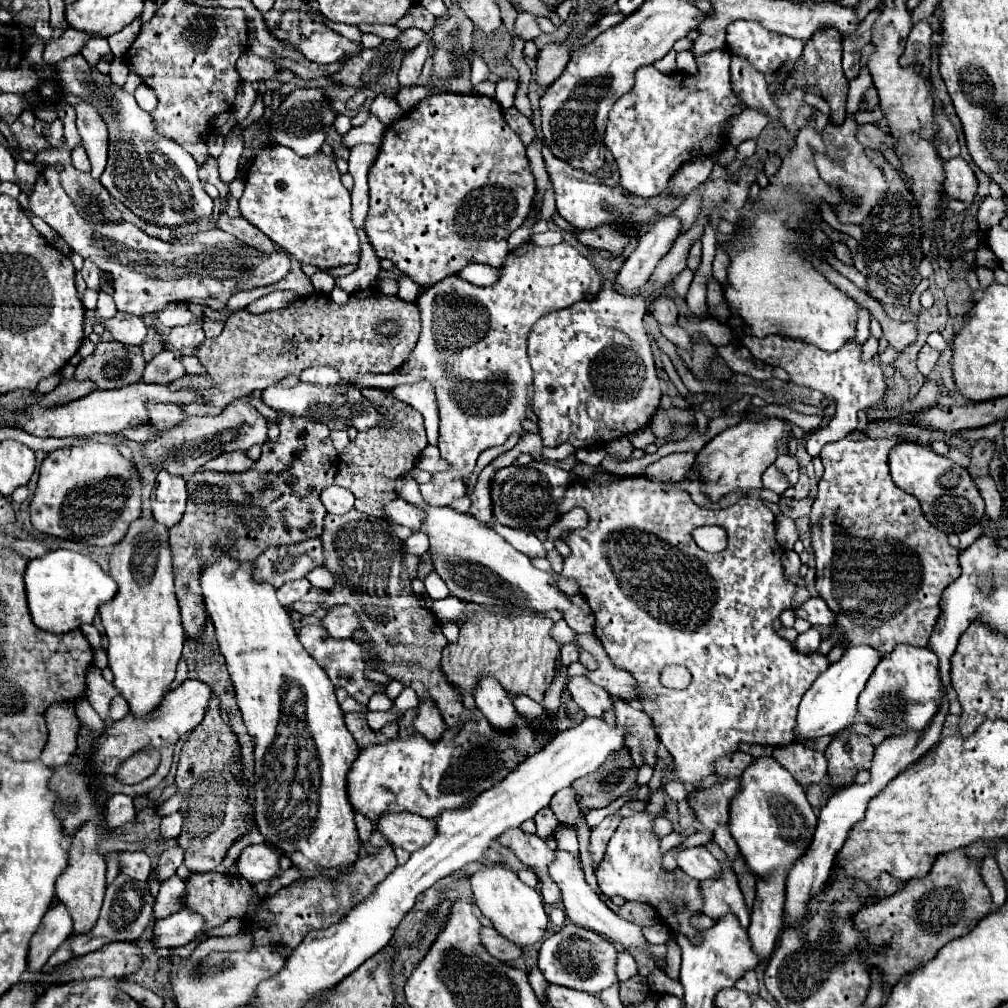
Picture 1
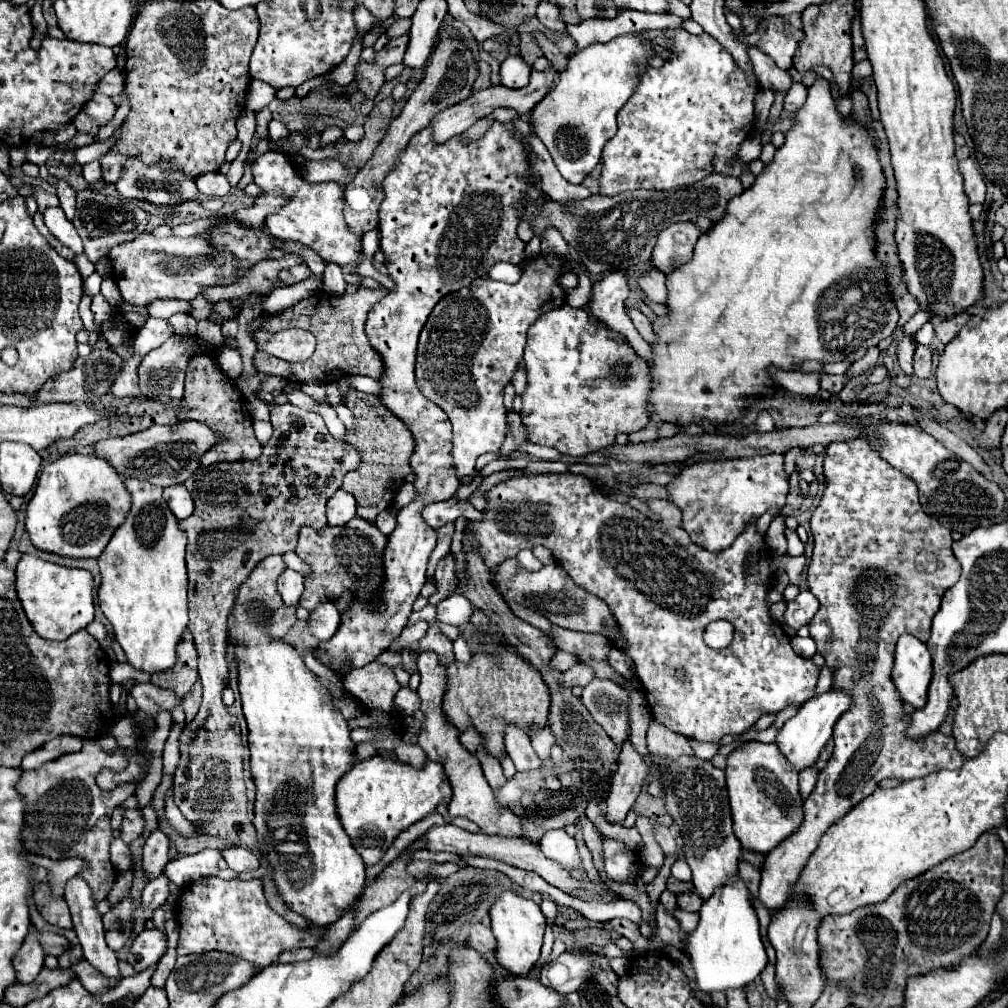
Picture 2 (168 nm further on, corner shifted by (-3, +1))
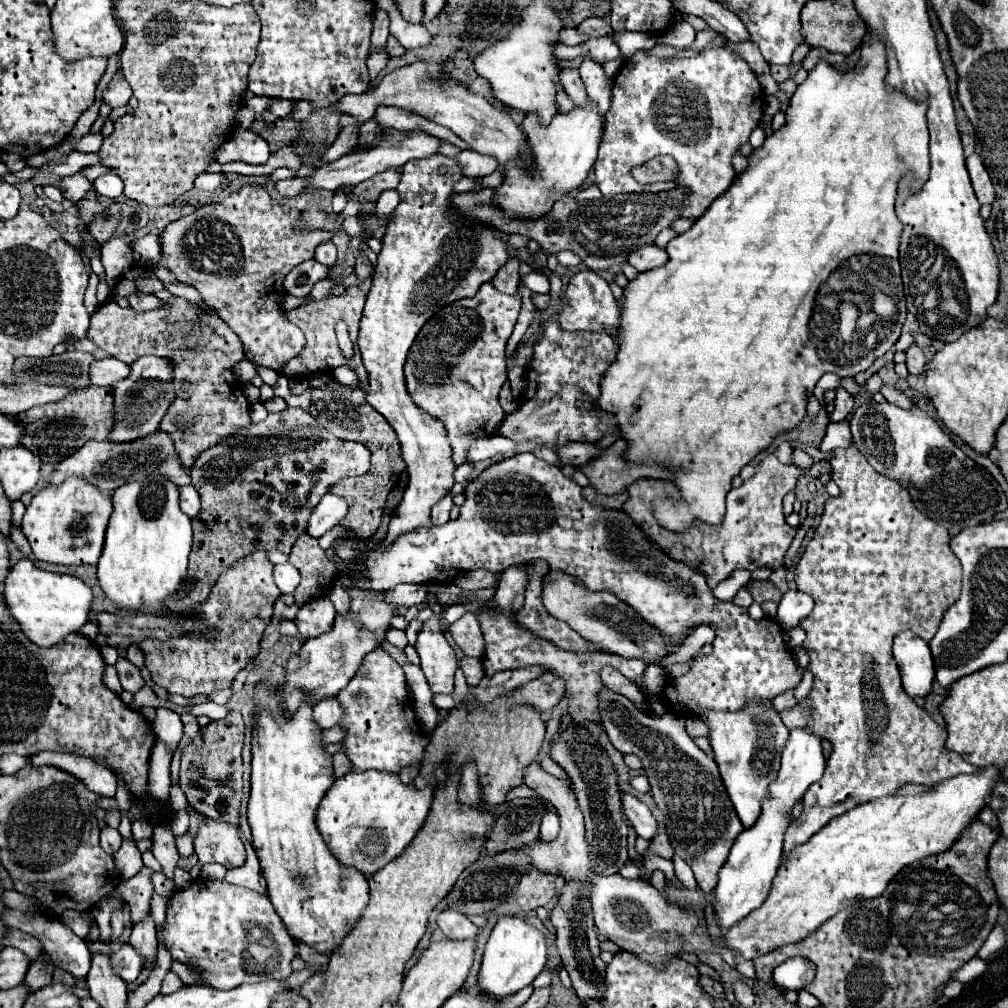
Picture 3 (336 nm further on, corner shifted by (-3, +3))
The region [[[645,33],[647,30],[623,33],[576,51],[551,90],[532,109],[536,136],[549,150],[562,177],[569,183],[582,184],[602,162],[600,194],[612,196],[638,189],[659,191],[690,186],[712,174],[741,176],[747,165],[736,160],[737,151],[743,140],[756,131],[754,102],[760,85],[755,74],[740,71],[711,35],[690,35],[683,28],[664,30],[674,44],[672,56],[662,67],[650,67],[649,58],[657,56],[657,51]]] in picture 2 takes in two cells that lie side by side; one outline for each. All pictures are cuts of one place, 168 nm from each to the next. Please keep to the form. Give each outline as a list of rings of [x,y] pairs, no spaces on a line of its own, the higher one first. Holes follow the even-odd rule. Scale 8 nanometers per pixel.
[[[683,28],[664,30],[672,40],[672,56],[660,68],[647,68],[639,86],[616,115],[617,131],[603,147],[600,194],[618,195],[638,189],[671,190],[690,186],[712,174],[741,176],[746,164],[736,160],[743,140],[755,133],[754,102],[760,85],[755,74],[739,70],[735,60],[716,39],[703,32],[690,35]]]
[[[647,30],[623,33],[610,41],[590,43],[588,47],[576,51],[575,55],[568,58],[566,69],[559,73],[551,90],[532,109],[531,120],[536,136],[547,147],[560,174],[569,183],[582,184],[595,166],[602,162],[603,147],[618,129],[616,115],[639,86],[643,74],[650,66],[649,58],[657,56],[652,39],[645,37],[645,33]]]

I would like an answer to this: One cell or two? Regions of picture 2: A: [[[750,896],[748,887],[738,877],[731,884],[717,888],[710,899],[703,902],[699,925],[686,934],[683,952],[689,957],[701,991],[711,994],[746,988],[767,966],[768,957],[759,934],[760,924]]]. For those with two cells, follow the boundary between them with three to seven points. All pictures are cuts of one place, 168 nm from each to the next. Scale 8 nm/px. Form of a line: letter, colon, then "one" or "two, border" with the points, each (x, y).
A: one

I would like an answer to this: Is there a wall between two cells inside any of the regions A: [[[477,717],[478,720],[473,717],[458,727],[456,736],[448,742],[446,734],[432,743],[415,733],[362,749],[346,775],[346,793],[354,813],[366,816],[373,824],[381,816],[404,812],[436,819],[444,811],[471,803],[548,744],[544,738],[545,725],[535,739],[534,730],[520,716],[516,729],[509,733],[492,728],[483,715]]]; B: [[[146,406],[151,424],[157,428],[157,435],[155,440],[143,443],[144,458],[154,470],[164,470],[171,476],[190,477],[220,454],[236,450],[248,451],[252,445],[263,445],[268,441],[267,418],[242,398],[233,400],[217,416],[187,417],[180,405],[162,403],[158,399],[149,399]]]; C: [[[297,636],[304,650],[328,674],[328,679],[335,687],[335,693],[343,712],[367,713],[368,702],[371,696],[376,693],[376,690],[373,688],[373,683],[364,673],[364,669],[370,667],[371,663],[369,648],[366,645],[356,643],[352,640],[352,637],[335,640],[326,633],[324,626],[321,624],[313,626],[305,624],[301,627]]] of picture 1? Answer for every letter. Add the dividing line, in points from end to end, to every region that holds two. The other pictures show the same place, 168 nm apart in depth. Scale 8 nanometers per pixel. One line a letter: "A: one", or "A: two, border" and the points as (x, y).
A: one
B: two, border (187, 417), (169, 428), (157, 430)
C: two, border (335, 687), (342, 687), (357, 701), (366, 705)

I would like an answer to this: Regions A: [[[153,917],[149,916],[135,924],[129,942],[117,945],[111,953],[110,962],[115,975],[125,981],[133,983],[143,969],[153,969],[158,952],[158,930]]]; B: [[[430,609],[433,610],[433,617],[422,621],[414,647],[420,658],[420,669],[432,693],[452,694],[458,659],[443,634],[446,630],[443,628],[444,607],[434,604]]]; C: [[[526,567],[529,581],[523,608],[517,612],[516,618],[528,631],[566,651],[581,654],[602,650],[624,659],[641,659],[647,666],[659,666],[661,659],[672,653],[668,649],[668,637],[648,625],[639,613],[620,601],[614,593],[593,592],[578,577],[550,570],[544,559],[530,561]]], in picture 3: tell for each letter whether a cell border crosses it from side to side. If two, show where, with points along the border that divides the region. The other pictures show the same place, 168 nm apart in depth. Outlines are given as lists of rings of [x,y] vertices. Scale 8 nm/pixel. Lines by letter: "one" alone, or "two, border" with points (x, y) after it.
A: two, border (129, 942), (143, 958), (142, 964), (144, 968)
B: one
C: two, border (549, 569), (541, 583), (542, 605), (552, 616), (566, 622), (599, 650)

